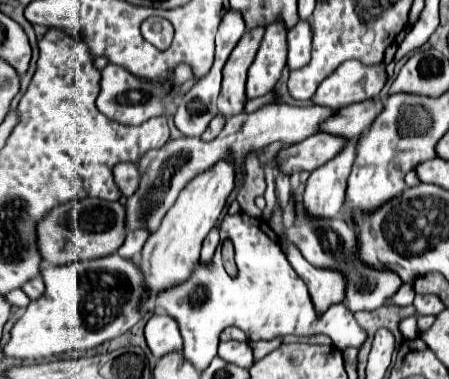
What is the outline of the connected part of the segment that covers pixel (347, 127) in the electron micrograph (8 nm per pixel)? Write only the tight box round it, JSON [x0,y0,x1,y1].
[320,100,384,140]

